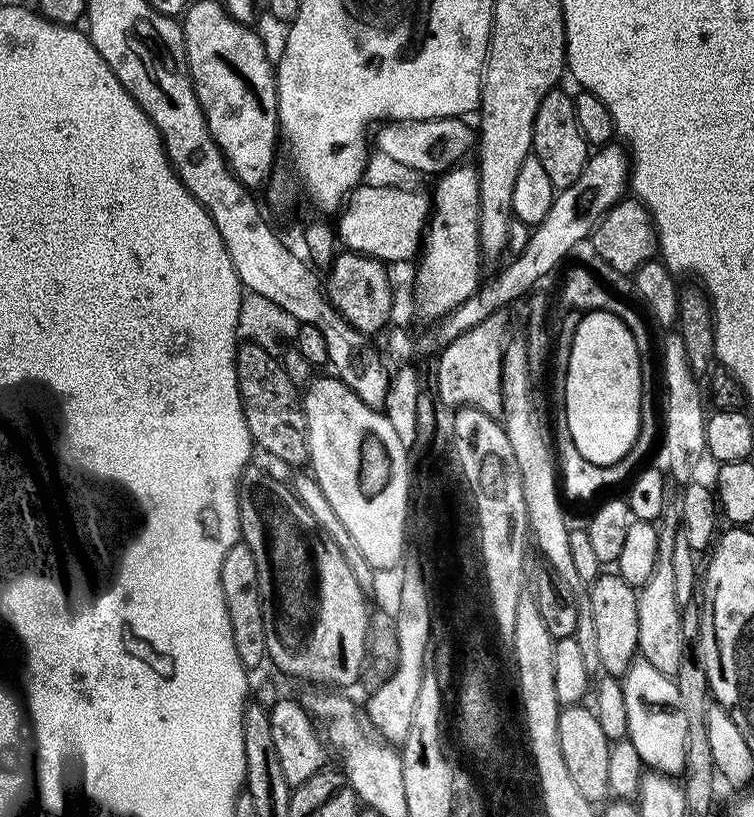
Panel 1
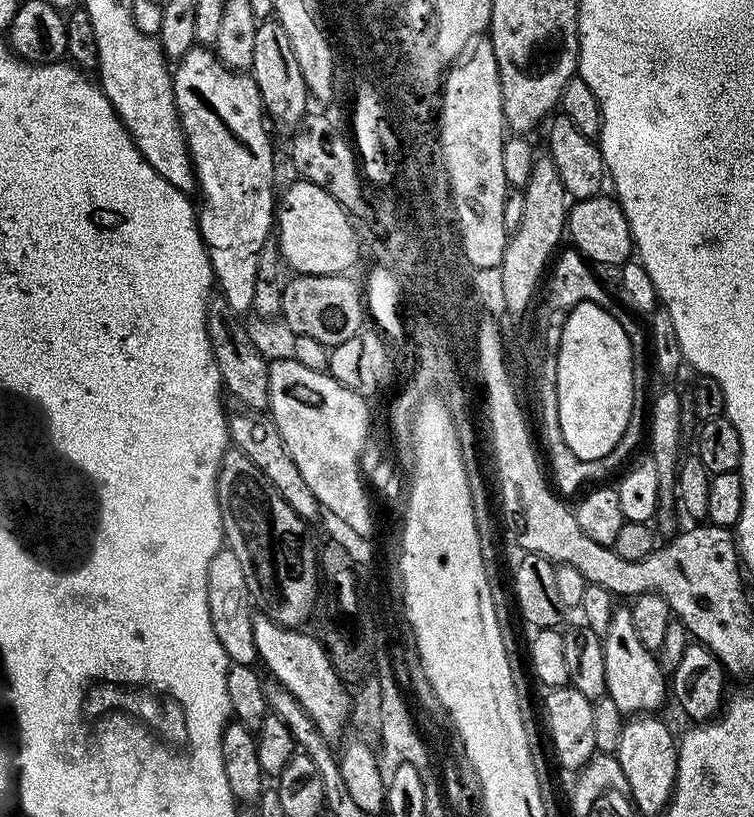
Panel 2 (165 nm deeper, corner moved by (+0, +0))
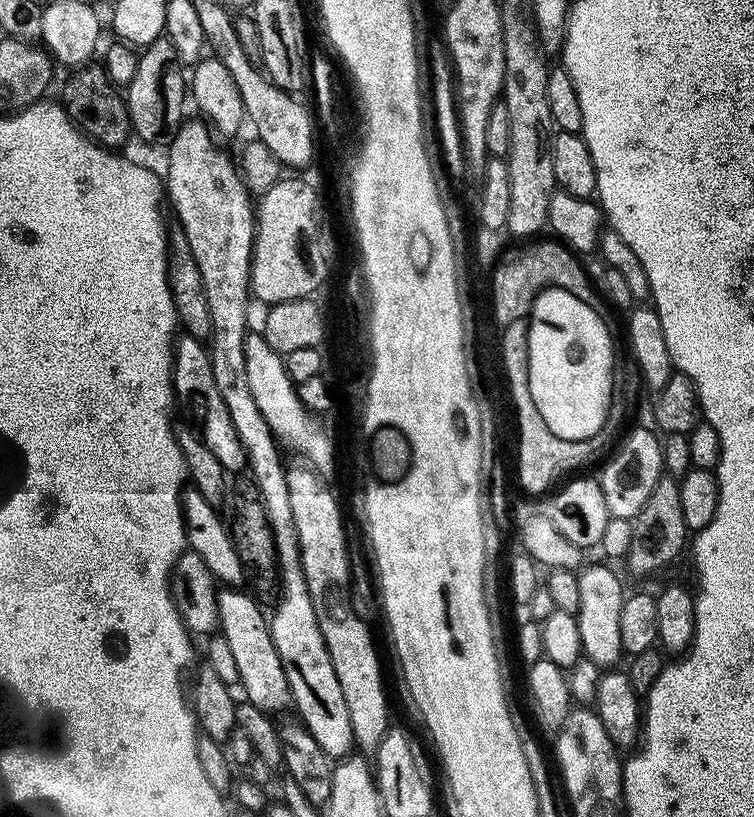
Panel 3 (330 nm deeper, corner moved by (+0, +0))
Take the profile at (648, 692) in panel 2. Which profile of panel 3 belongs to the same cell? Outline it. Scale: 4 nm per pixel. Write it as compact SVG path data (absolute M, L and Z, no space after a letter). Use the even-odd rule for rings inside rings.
M592 564L581 567L578 572L579 610L574 613L578 622L578 634L582 634L583 655L594 662L602 670L611 669L625 655L624 647L618 634L618 614L622 610L622 602L626 589L620 580L607 568L609 565Z

